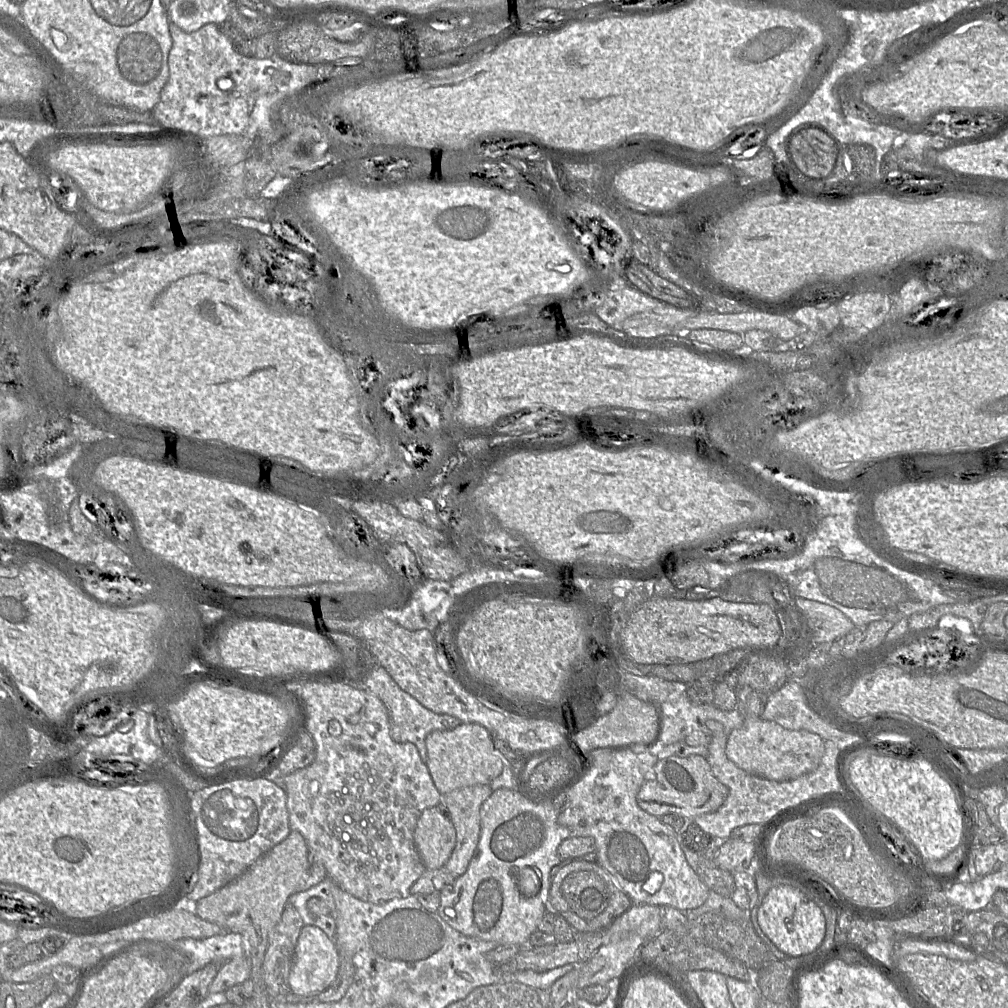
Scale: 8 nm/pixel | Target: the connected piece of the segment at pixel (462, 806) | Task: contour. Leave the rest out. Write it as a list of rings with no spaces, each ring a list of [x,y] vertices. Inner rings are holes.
[[[478,784],[459,788],[442,795],[442,803],[438,805],[449,816],[456,830],[456,845],[448,862],[444,866],[456,878],[467,871],[476,851],[481,828],[480,810],[483,802],[489,797],[489,794],[491,794],[490,784]]]

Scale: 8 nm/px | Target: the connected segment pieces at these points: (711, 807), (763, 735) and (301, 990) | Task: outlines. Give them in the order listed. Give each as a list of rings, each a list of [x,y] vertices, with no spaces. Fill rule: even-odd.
[[[693,754],[659,758],[654,773],[655,777],[640,787],[637,802],[643,810],[658,818],[666,814],[678,814],[695,819],[718,810],[728,796],[728,788],[714,776],[705,756]]]
[[[745,717],[743,724],[730,731],[726,755],[742,770],[773,781],[797,778],[813,771],[825,752],[824,740],[806,730],[789,730],[761,717]]]
[[[304,925],[299,935],[289,974],[291,992],[297,996],[316,996],[335,981],[340,957],[335,941],[317,926]]]

